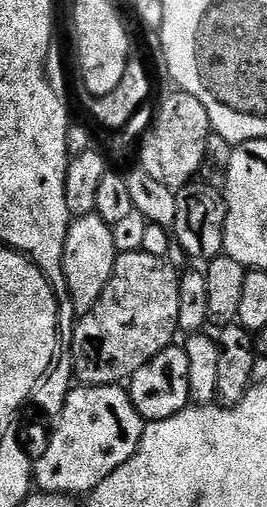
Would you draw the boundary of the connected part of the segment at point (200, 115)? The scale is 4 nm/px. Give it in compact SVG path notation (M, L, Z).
M172 90L172 93L160 104L160 109L155 109L152 125L146 130L146 134L140 140L140 150L138 153L138 164L144 169L146 174L150 174L155 181L173 190L179 190L185 184L193 183L200 175L200 167L206 158L206 142L214 135L210 114L206 114L206 106L198 102L190 94L179 90Z

